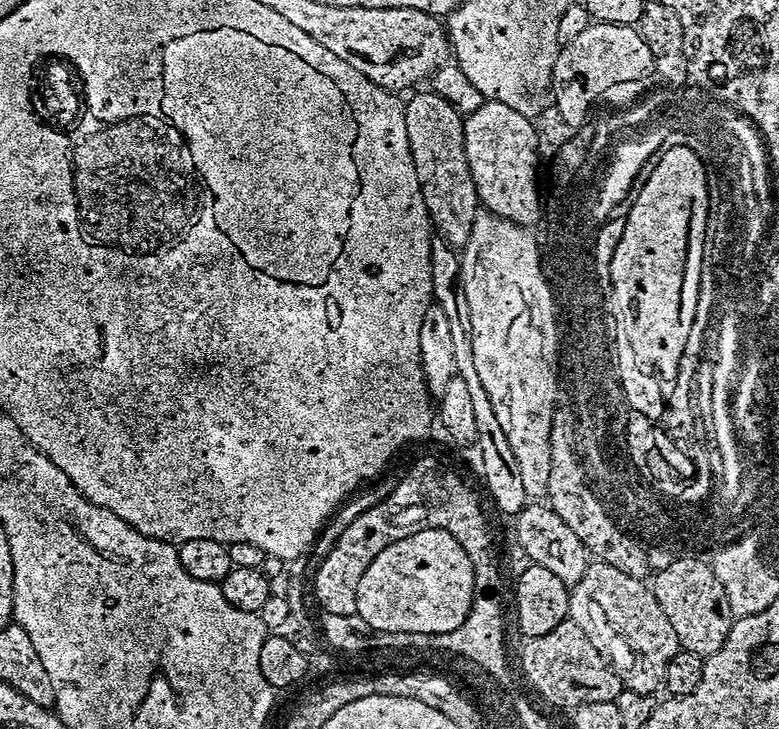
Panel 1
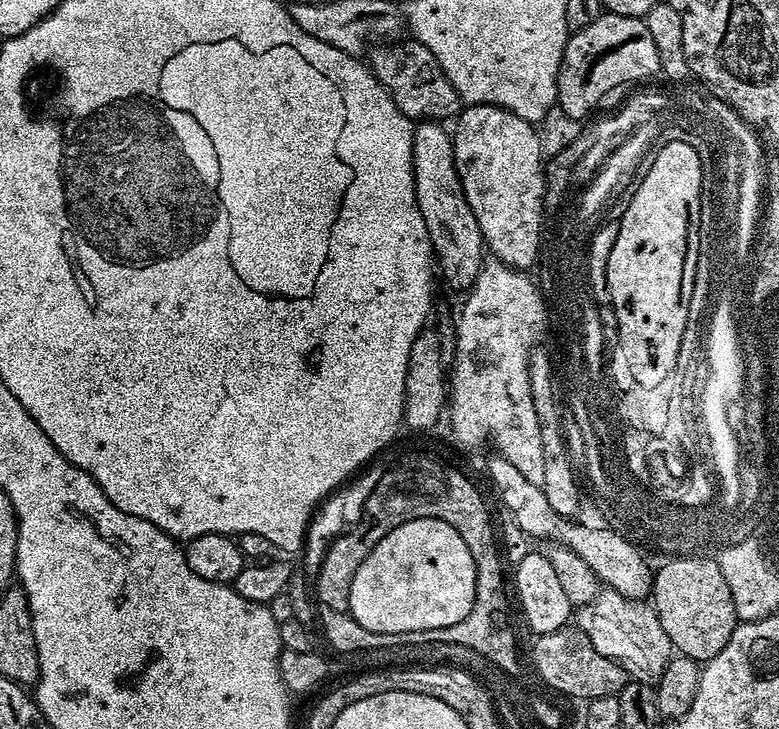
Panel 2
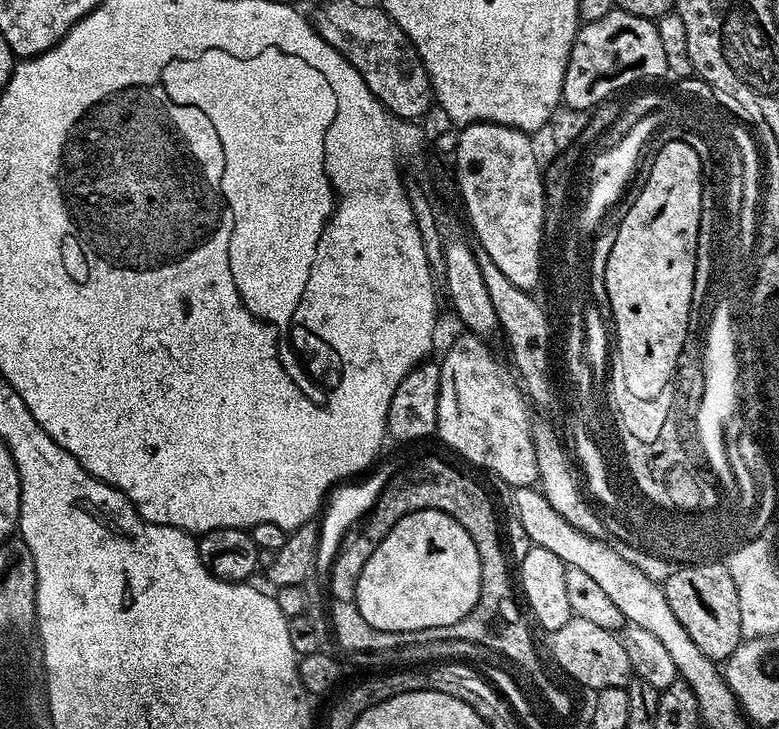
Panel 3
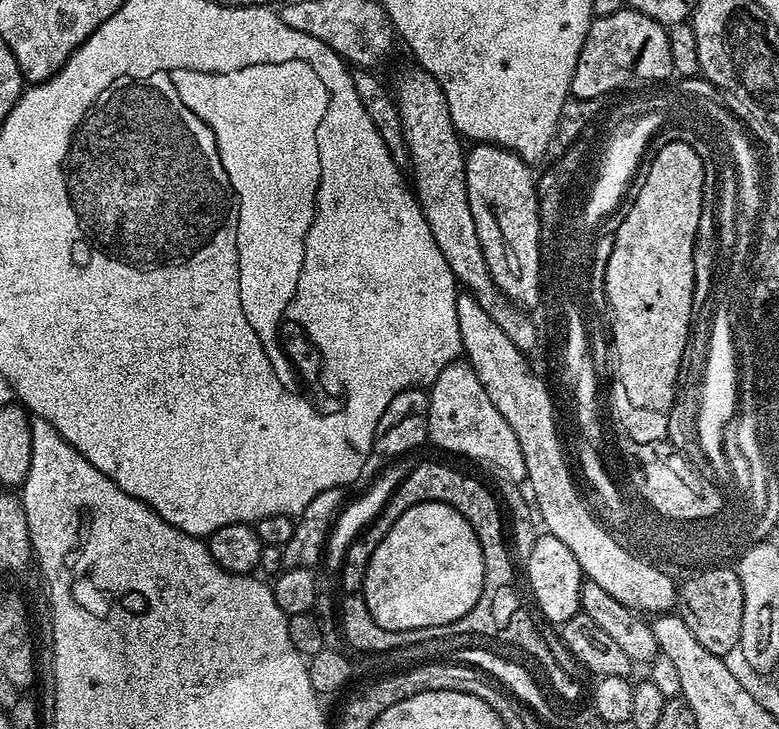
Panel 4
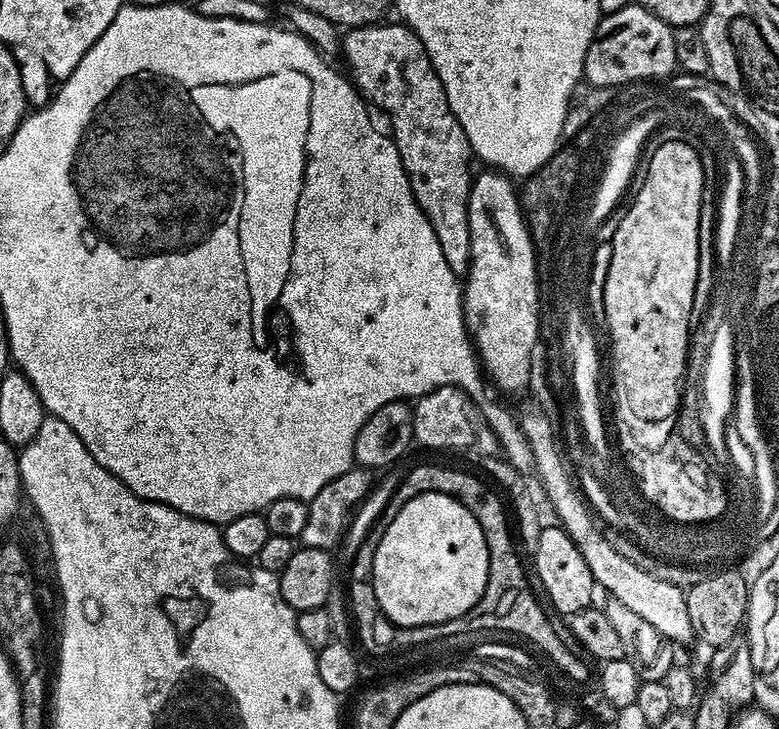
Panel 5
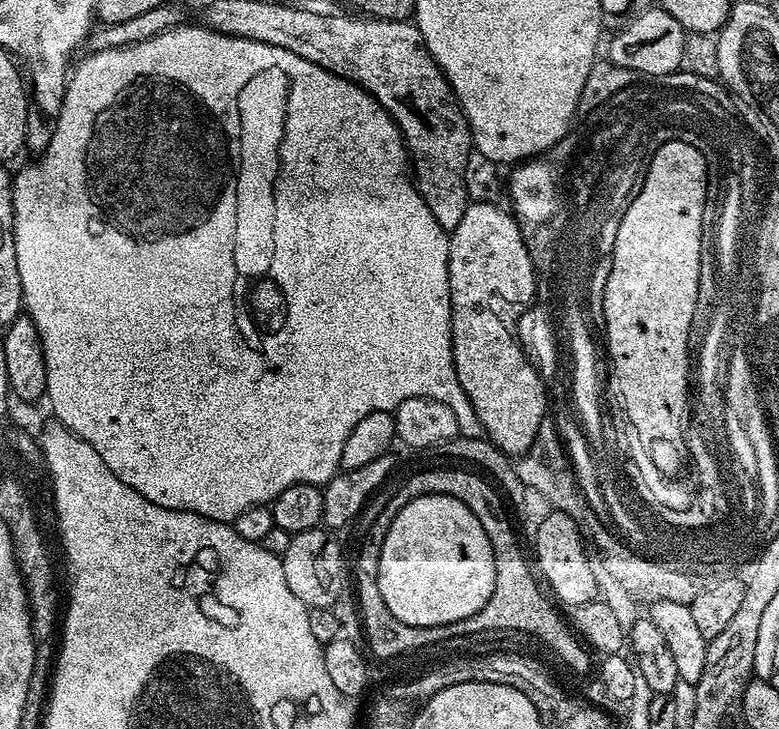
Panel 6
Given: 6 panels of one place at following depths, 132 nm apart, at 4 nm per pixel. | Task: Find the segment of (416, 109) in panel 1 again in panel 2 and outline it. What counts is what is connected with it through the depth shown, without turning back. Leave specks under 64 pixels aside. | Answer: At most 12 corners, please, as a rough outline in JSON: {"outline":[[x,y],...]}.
{"outline":[[420,122],[412,185],[438,268],[467,293],[486,258],[449,129]]}

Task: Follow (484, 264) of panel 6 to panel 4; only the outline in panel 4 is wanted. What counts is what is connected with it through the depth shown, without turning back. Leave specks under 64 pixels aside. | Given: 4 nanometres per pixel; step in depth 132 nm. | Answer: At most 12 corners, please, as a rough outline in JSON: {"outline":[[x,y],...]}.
{"outline":[[498,144],[466,152],[486,266],[517,306],[541,303],[537,181]]}

